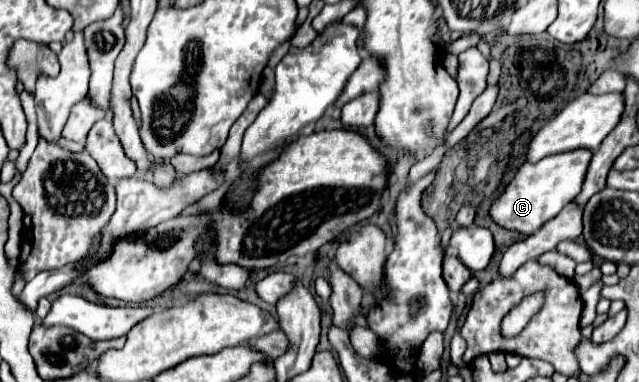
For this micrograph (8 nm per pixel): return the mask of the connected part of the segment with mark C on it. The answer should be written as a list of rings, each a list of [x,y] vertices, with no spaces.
[[[576,149],[560,155],[544,157],[538,163],[524,163],[520,171],[514,175],[514,179],[508,183],[506,191],[492,203],[490,215],[492,219],[512,231],[520,233],[534,233],[544,225],[544,221],[550,221],[560,213],[568,203],[576,199],[576,195],[582,189],[584,173],[588,169],[588,161],[592,159],[590,149]]]

